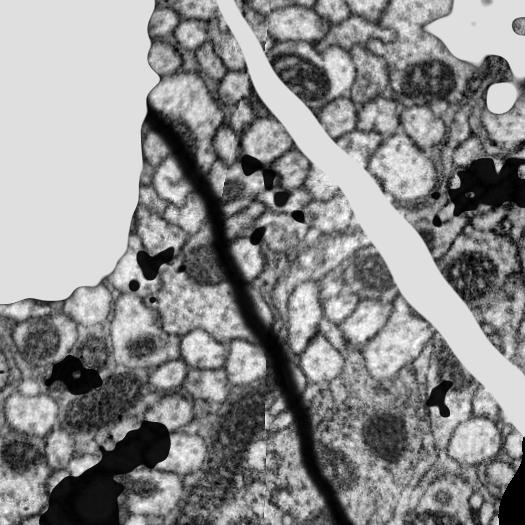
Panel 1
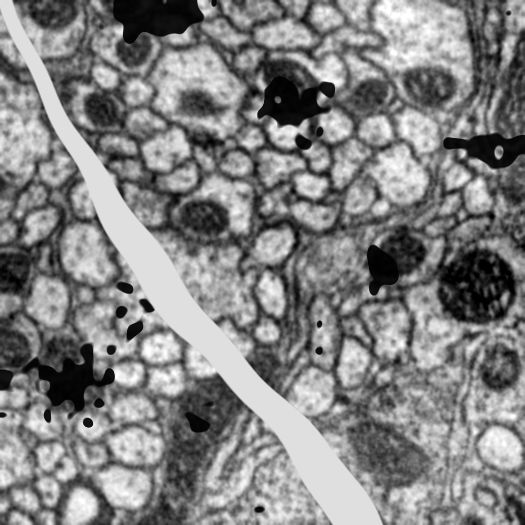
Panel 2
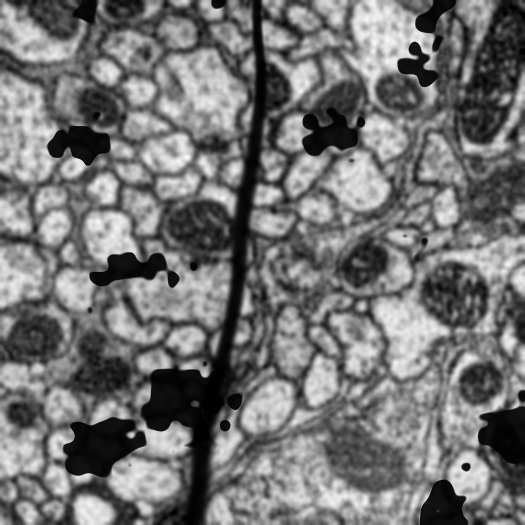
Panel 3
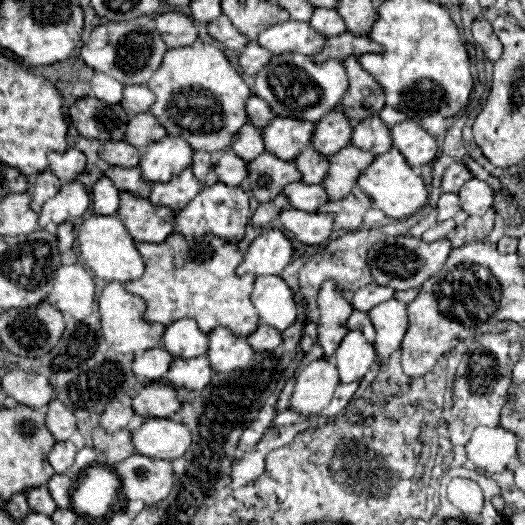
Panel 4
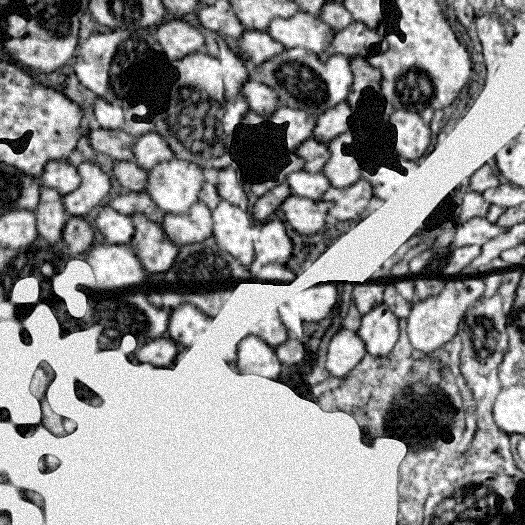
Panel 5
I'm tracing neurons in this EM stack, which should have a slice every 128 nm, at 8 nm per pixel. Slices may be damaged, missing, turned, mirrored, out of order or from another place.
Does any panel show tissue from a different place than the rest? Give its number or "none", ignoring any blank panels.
none

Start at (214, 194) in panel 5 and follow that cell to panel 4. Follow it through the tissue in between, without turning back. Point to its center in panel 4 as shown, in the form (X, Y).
(201, 163)

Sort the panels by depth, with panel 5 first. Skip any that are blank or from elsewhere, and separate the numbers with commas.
5, 1, 4, 2, 3

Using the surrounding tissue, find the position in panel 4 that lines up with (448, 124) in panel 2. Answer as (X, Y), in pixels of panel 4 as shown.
(435, 132)

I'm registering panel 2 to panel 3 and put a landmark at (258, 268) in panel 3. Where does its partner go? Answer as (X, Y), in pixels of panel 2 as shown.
(289, 262)

